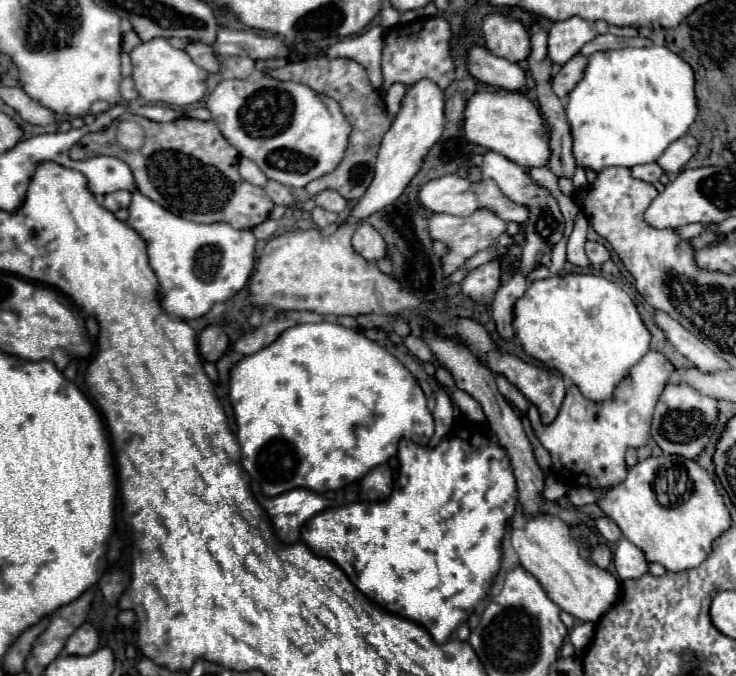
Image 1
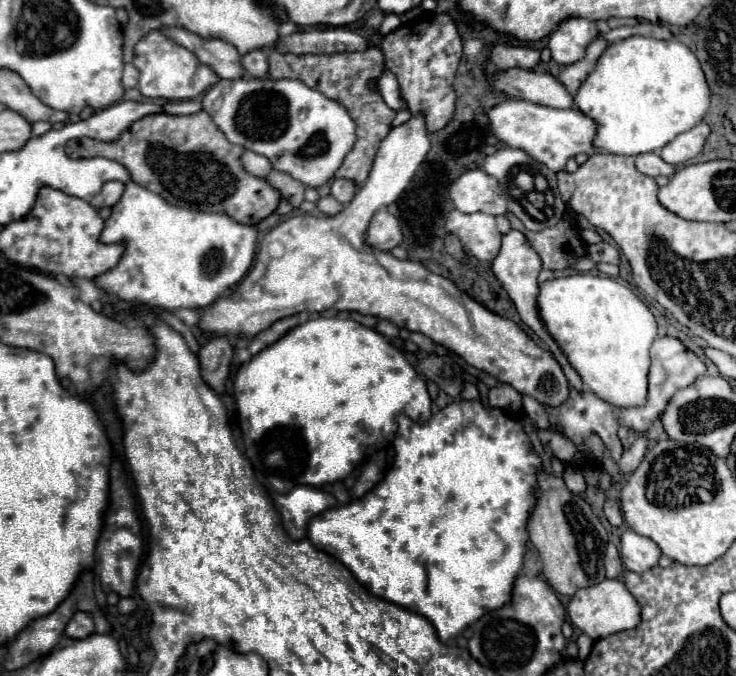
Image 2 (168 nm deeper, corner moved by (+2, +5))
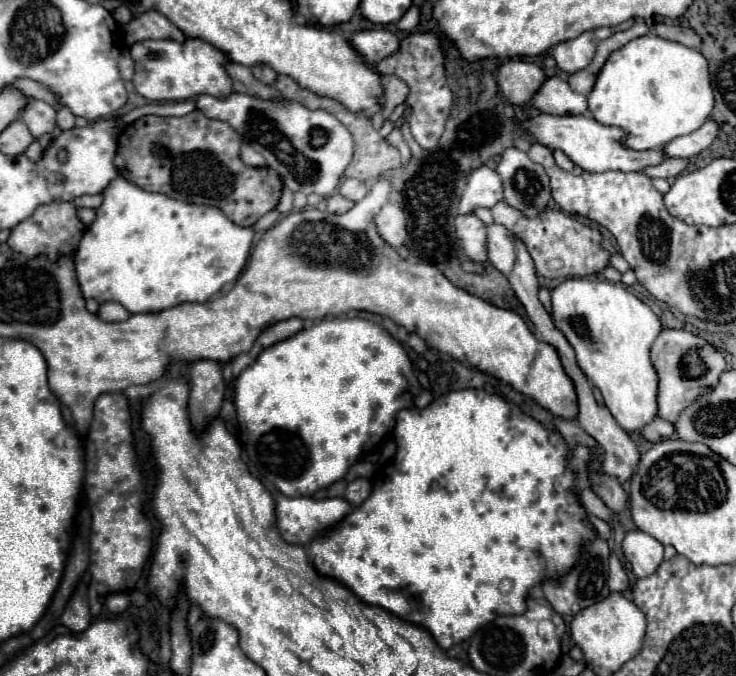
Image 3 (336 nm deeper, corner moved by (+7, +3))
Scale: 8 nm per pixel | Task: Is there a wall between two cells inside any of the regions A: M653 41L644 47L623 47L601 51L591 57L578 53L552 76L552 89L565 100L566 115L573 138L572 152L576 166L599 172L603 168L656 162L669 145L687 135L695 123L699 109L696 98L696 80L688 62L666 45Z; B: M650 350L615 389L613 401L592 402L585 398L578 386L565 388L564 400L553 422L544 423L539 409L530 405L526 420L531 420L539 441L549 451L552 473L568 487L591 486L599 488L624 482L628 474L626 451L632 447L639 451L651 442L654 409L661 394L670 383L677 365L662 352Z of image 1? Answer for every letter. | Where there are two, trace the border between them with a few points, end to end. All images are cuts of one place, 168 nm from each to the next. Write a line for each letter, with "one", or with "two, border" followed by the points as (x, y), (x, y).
A: two, border (588, 57), (580, 80), (570, 90), (565, 100)
B: one

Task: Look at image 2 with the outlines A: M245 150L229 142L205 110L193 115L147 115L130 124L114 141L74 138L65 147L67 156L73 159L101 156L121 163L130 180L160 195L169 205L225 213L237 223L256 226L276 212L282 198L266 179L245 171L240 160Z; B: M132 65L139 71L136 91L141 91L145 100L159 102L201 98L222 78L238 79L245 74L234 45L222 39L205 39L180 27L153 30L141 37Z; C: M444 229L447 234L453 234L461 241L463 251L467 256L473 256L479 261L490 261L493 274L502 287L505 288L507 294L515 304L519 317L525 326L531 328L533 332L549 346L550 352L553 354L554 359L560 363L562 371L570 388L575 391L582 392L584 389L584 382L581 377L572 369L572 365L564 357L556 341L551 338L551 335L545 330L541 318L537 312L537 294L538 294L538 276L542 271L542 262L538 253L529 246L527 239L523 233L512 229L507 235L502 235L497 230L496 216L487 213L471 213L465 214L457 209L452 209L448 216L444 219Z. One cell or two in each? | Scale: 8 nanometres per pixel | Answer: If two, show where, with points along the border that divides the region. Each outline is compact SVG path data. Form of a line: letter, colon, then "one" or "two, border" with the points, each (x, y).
A: one
B: two, border (159, 30), (190, 50), (198, 60), (206, 64), (220, 79)
C: two, border (502, 235), (499, 250), (492, 261)

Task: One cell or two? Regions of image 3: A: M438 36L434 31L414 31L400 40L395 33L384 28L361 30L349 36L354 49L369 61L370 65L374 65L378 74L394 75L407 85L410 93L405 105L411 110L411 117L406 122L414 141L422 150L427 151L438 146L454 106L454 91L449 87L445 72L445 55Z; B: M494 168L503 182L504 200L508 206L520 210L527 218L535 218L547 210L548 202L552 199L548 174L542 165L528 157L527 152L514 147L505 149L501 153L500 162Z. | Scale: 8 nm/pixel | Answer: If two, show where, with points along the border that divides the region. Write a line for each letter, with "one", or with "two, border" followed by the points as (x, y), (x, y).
A: two, border (401, 40), (393, 54), (382, 58), (374, 65)
B: one

